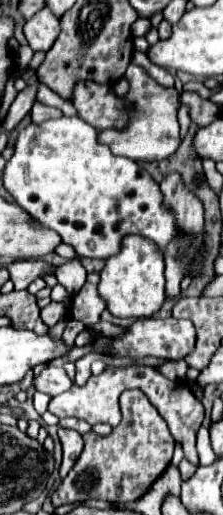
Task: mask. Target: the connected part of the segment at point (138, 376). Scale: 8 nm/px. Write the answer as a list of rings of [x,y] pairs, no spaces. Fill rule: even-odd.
[[[131,364],[131,366],[105,366],[105,370],[99,376],[91,376],[85,386],[73,384],[71,390],[55,396],[49,404],[49,412],[53,412],[59,418],[73,416],[73,418],[83,418],[89,424],[105,422],[109,426],[117,426],[121,422],[121,410],[119,410],[119,396],[121,392],[129,388],[139,388],[149,402],[157,408],[161,418],[169,424],[169,430],[175,440],[183,444],[185,458],[193,464],[199,464],[197,450],[195,450],[195,436],[197,430],[203,422],[203,404],[193,396],[189,386],[181,380],[169,380],[165,378],[155,366],[145,366],[145,364]]]

